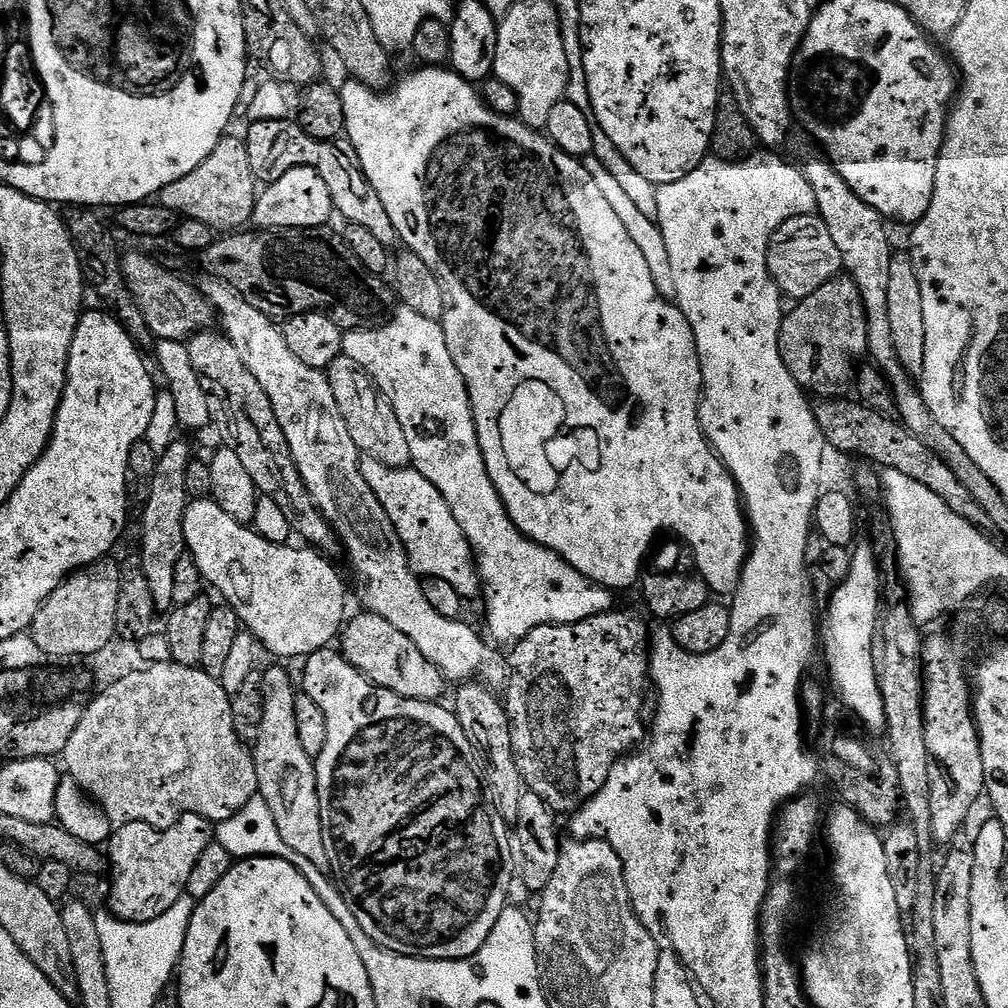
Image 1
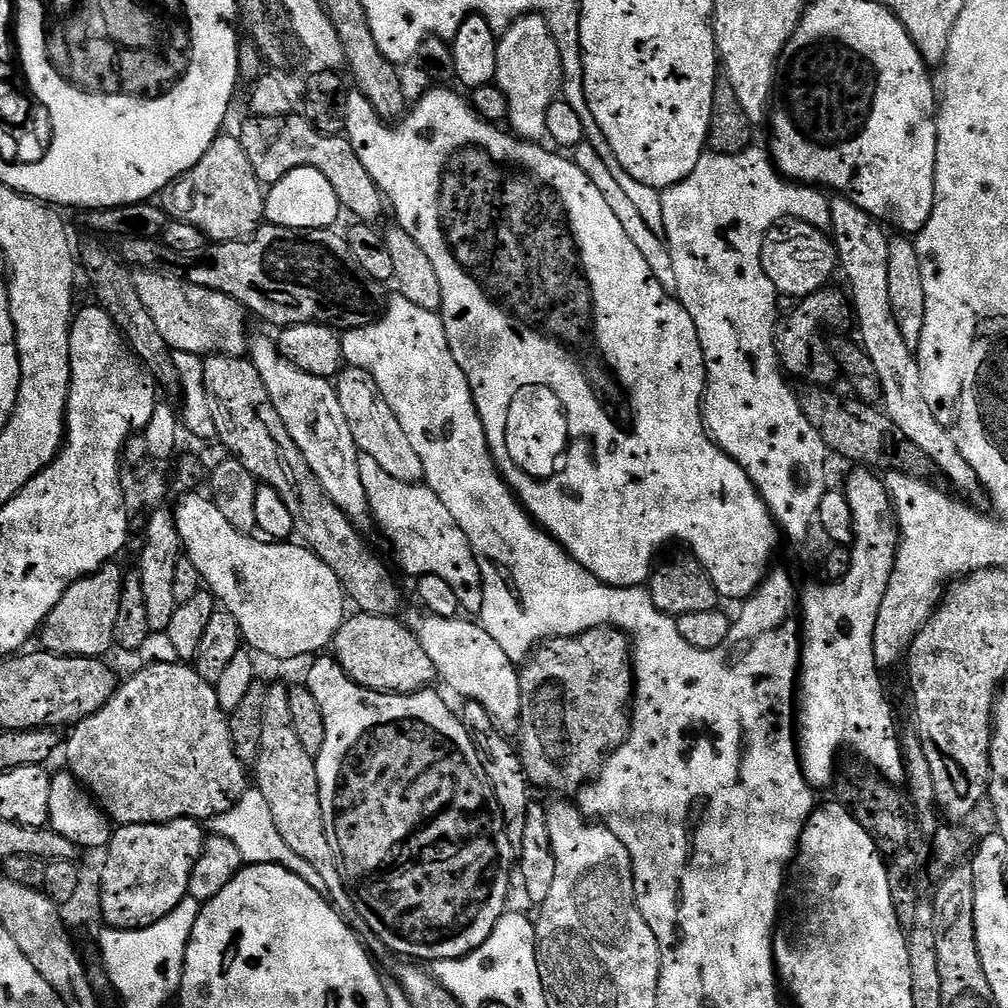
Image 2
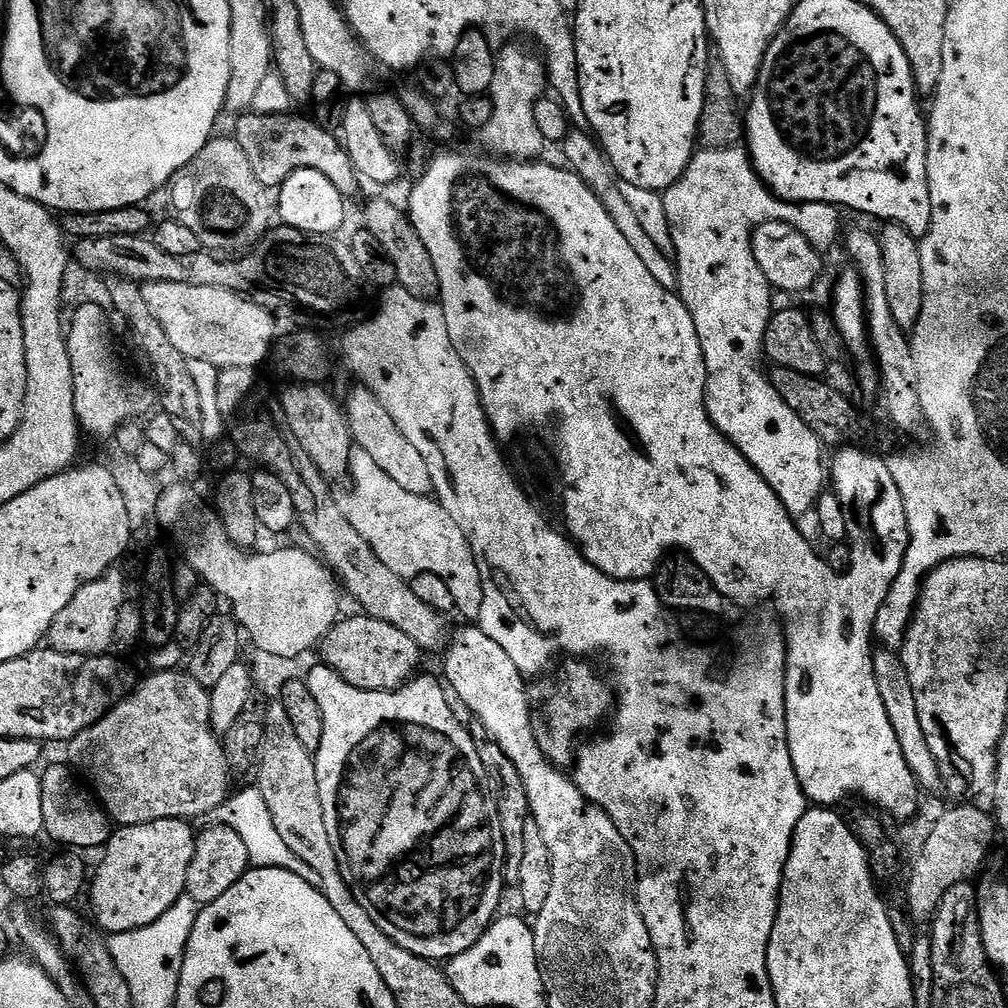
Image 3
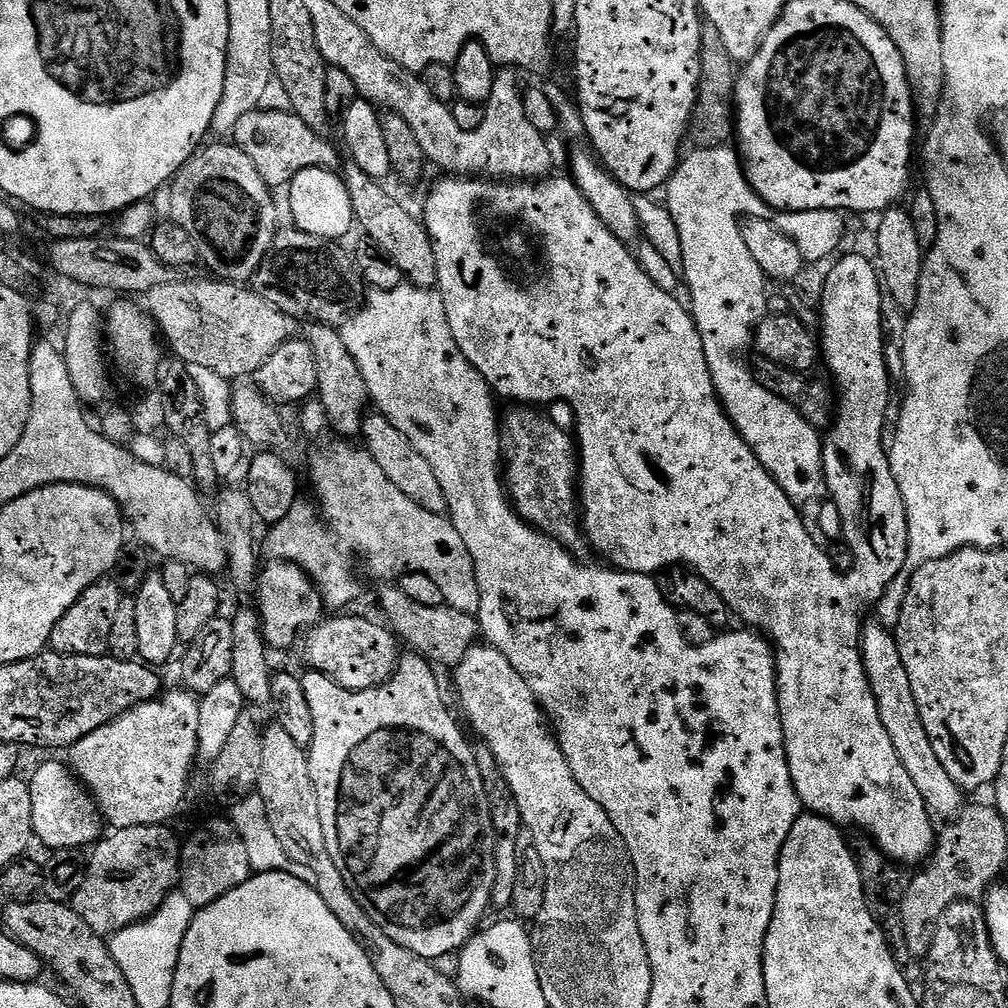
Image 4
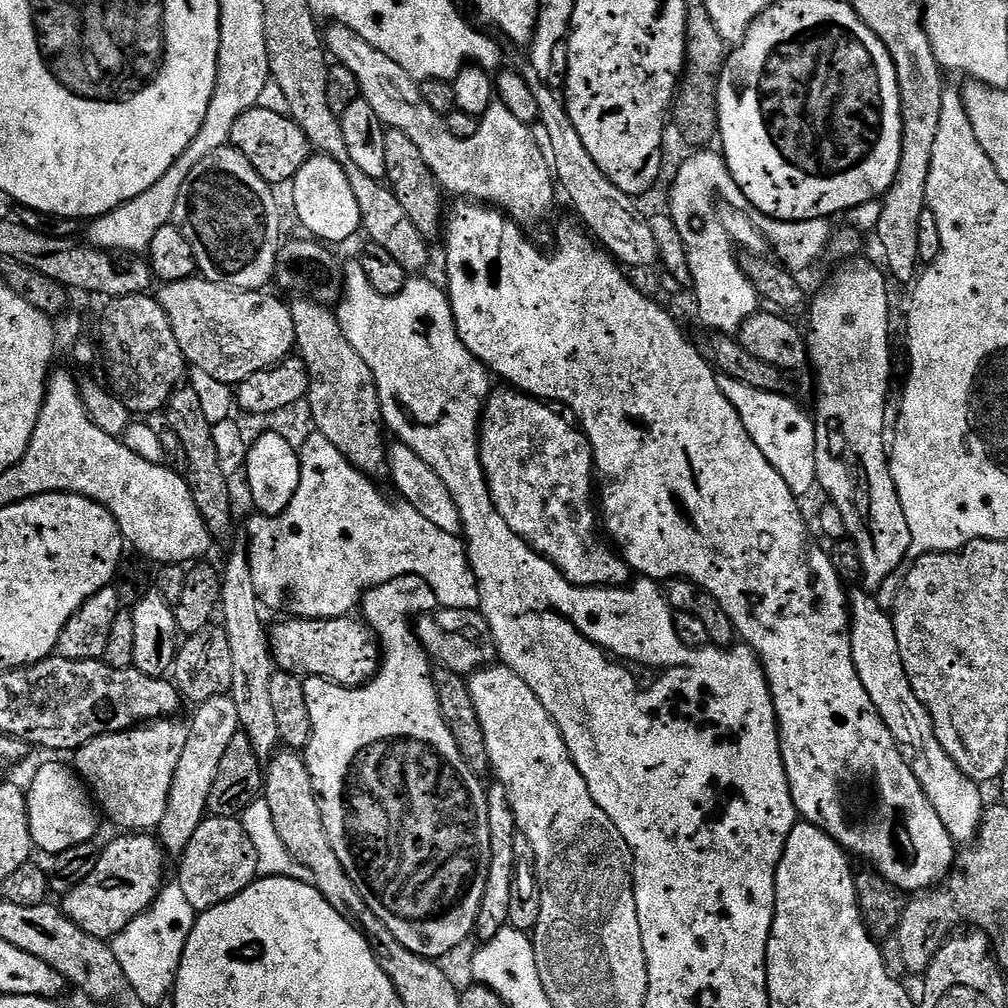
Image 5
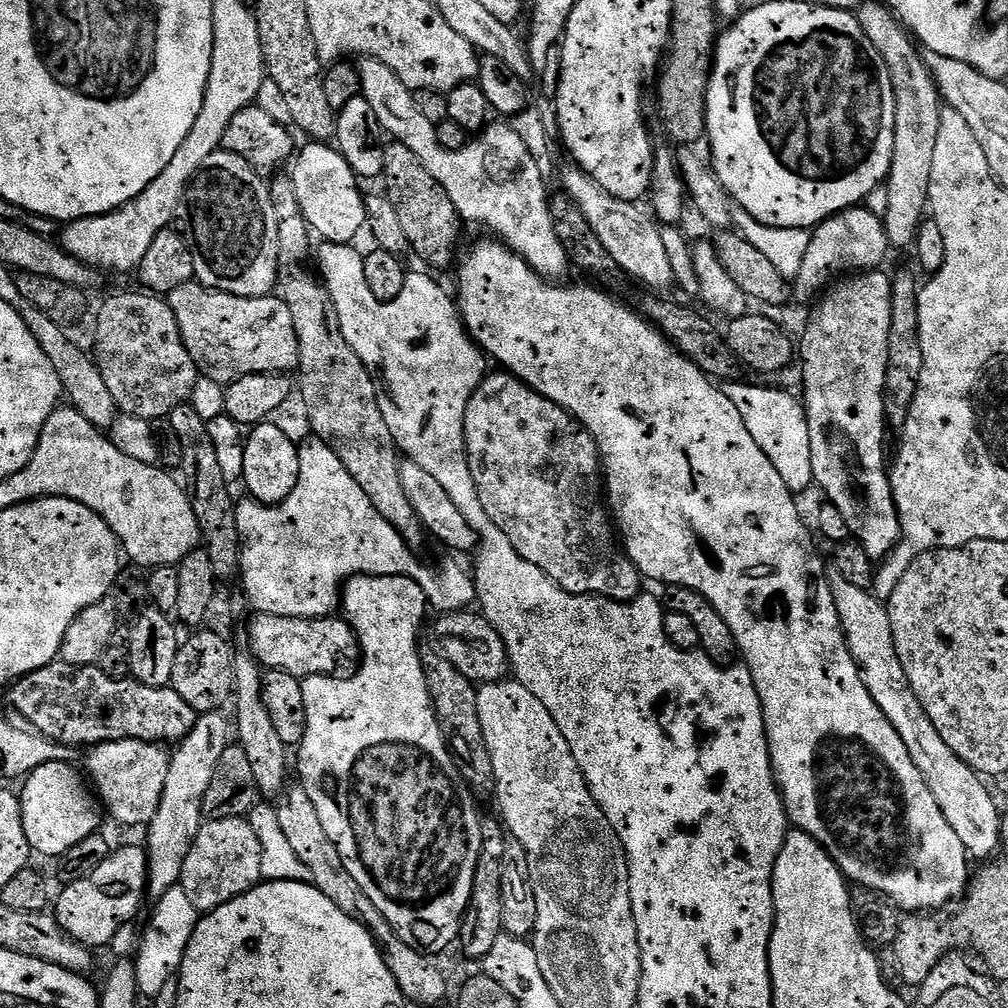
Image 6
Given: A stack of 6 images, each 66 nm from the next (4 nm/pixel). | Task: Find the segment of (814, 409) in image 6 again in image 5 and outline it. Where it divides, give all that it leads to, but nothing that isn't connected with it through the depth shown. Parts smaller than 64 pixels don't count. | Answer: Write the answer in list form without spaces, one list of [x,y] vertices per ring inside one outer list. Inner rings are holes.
[[[853,258],[845,260],[839,265],[840,268],[820,289],[816,292],[816,297],[811,297],[812,313],[808,316],[808,328],[806,327],[806,343],[808,345],[808,359],[810,368],[816,371],[816,384],[818,386],[818,398],[816,400],[816,412],[814,411],[815,426],[815,470],[817,485],[828,494],[827,499],[838,507],[838,512],[843,518],[845,533],[856,544],[856,549],[860,555],[860,570],[862,580],[872,584],[868,586],[878,586],[886,582],[886,578],[893,576],[895,572],[901,571],[904,559],[909,559],[912,550],[912,539],[910,538],[910,526],[906,526],[906,510],[902,510],[902,502],[898,498],[898,490],[894,486],[892,471],[888,465],[890,455],[886,447],[886,432],[884,436],[884,415],[888,412],[888,383],[892,380],[892,344],[888,341],[888,284],[889,277],[885,269],[879,263],[871,264],[865,258]]]

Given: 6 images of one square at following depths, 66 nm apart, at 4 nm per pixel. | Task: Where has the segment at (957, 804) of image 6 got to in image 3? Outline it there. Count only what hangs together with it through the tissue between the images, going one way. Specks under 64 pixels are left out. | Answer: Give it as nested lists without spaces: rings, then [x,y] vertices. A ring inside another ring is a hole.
[[[880,650],[873,655],[874,678],[878,682],[878,694],[882,694],[882,706],[886,706],[886,714],[890,718],[890,726],[894,726],[894,735],[898,738],[898,746],[902,746],[902,758],[916,775],[916,783],[925,793],[941,787],[938,762],[934,762],[934,754],[930,754],[930,746],[926,746],[926,734],[922,734],[922,722],[918,722],[918,706],[914,702],[914,690],[910,686],[910,678],[906,674],[906,666],[899,655],[892,650]]]

